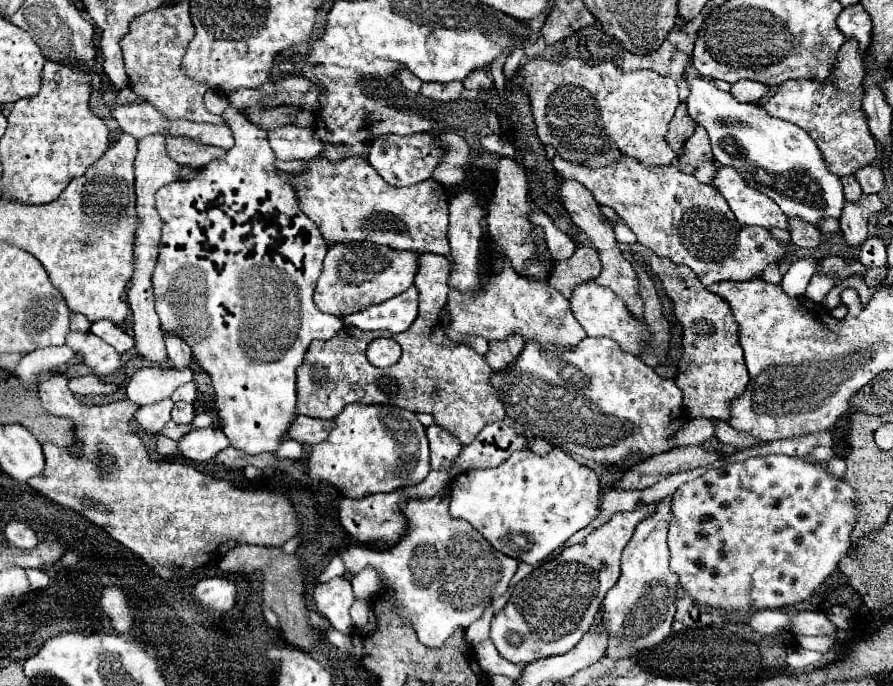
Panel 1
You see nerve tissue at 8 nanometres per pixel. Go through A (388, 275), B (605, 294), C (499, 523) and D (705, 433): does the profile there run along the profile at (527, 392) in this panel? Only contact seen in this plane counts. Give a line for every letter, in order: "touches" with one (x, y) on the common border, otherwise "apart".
A: apart
B: touches (616, 343)
C: touches (565, 450)
D: touches (678, 430)

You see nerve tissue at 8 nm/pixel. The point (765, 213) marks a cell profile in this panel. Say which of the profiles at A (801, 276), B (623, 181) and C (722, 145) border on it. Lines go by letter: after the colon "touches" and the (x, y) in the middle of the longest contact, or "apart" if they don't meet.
A: apart
B: touches (734, 214)
C: touches (755, 188)

